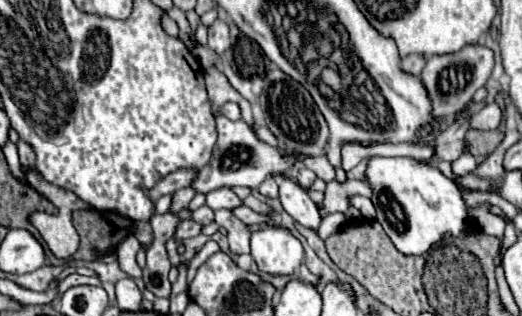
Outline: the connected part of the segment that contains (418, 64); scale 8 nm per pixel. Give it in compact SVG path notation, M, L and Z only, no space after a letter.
M410 54L410 58L404 58L404 60L400 62L400 68L402 68L406 74L410 74L410 76L418 76L418 74L422 72L424 64L426 64L424 58L418 58L416 54Z

